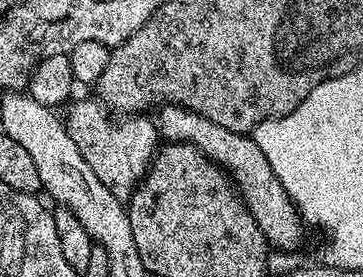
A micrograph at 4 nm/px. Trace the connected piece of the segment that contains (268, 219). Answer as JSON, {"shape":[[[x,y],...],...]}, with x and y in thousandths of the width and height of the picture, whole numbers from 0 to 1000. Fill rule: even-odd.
{"shape":[[[444,375],[416,412],[435,502],[455,513],[501,513],[526,520],[559,549],[631,632],[650,690],[664,704],[664,733],[680,765],[713,809],[733,874],[744,892],[774,910],[796,910],[829,874],[829,816],[835,791],[818,744],[791,708],[758,621],[747,621],[747,592],[736,592],[736,563],[713,549],[713,520],[686,484],[636,477],[625,462],[603,462],[592,433],[570,433],[570,419],[548,419],[548,404],[526,404],[501,383]]]}

